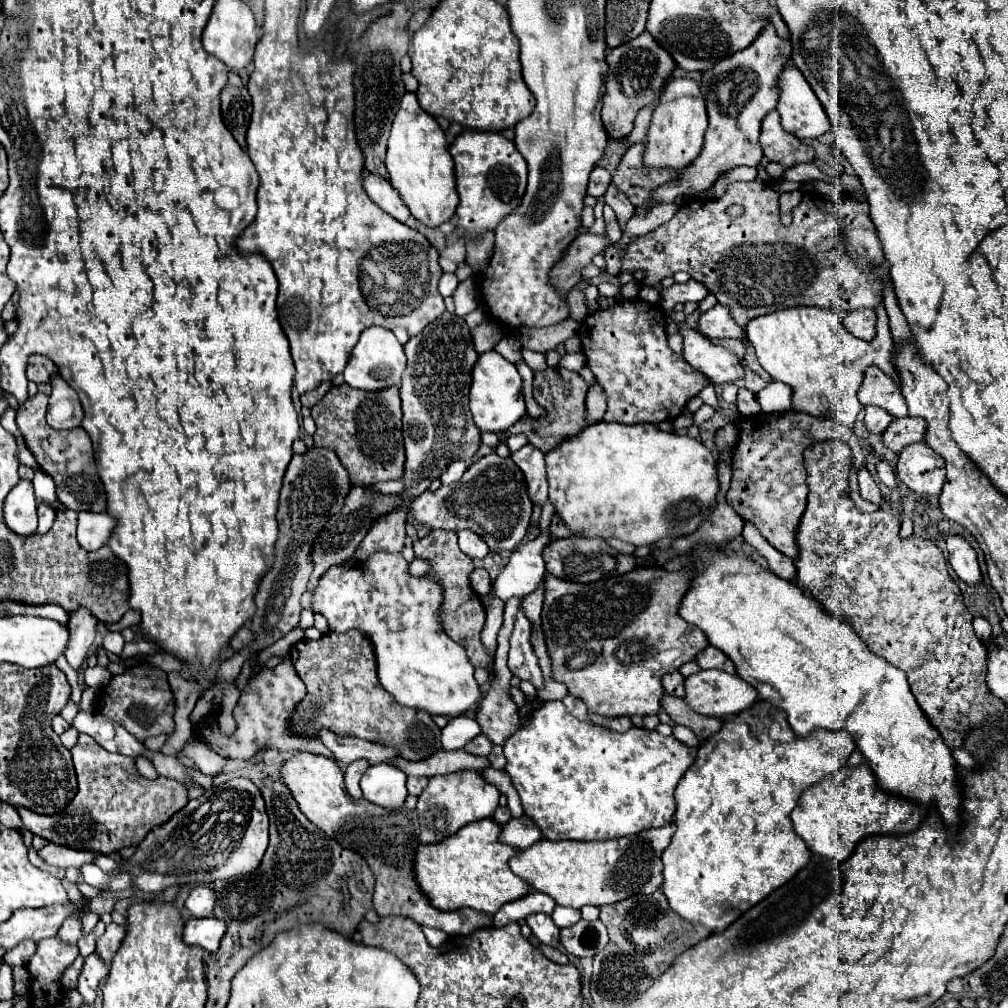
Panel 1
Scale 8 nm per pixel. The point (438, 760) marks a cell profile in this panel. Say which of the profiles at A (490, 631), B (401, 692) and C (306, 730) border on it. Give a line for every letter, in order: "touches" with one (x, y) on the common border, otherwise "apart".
A: apart
B: apart
C: touches (423, 759)

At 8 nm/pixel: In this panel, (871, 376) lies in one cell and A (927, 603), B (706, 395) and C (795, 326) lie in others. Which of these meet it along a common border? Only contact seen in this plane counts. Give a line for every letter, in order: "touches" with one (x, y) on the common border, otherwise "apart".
A: apart
B: apart
C: touches (863, 377)

